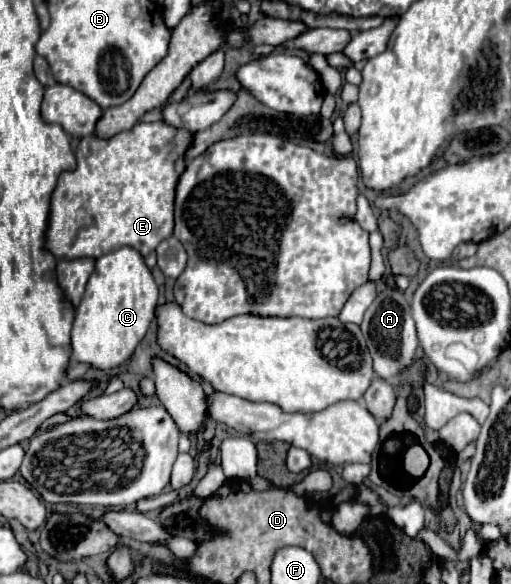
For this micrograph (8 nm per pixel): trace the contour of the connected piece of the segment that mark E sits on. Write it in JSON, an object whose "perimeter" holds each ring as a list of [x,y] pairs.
{"perimeter":[[[138,121],[132,129],[122,131],[110,139],[88,135],[76,147],[76,171],[62,173],[52,195],[50,227],[46,247],[56,257],[100,257],[118,247],[134,247],[144,257],[158,247],[158,243],[172,235],[174,229],[174,197],[180,175],[186,169],[186,151],[194,143],[194,133],[178,129],[166,121],[144,123]]]}

